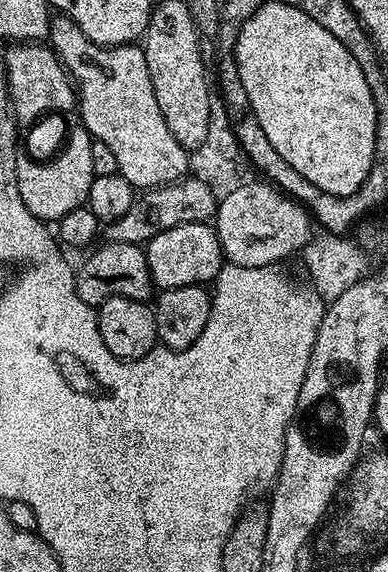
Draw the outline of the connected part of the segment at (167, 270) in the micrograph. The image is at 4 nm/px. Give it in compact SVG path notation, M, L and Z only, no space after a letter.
M204 221L183 223L179 227L156 233L144 246L144 251L151 279L158 290L216 282L223 264L217 232L212 224Z

